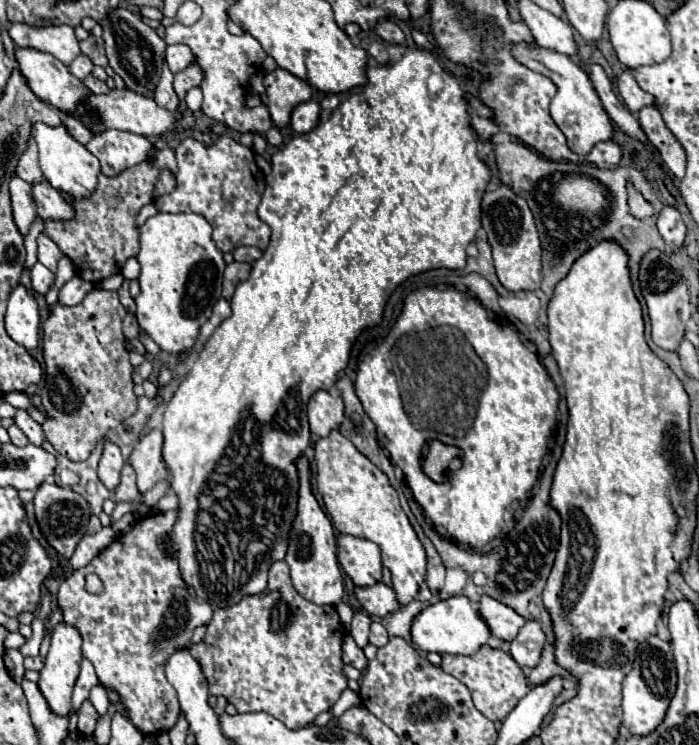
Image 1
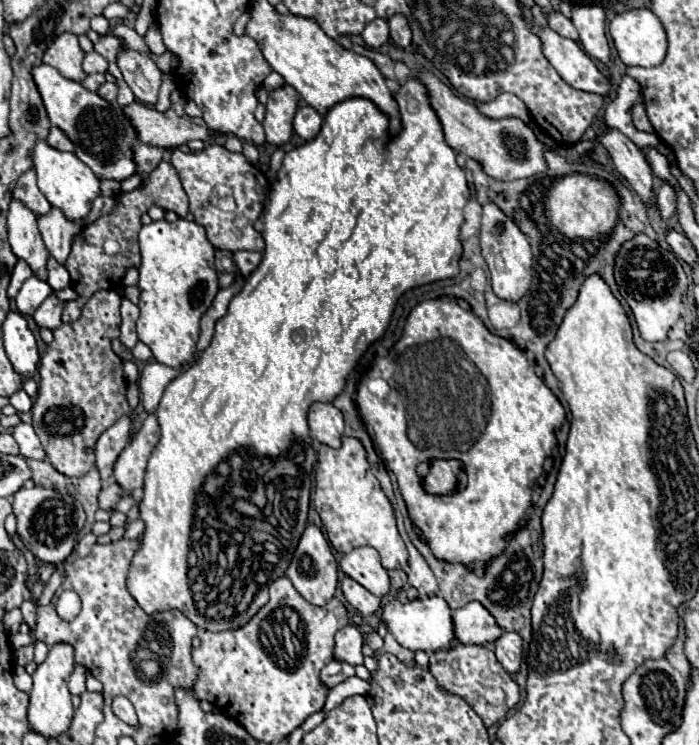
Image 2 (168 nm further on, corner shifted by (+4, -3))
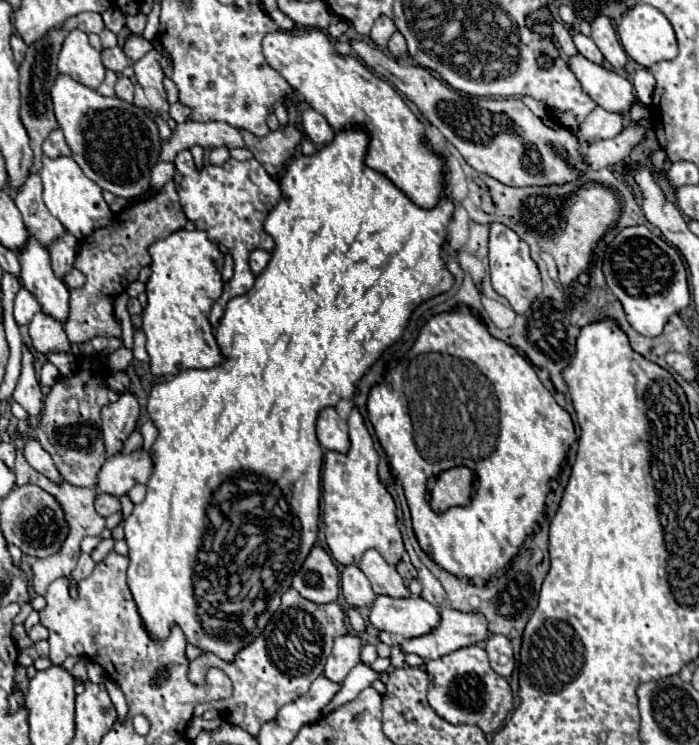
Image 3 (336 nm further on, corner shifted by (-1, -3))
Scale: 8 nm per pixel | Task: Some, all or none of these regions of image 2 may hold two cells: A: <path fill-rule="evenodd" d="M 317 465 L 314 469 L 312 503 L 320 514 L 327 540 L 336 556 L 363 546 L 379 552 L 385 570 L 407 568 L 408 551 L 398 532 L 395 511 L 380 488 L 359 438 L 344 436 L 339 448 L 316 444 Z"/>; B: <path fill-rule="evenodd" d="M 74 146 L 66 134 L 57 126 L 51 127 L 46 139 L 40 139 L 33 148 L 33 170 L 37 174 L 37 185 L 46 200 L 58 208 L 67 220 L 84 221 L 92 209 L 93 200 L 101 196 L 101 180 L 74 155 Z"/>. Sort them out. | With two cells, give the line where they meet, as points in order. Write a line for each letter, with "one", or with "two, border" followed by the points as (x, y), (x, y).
A: one
B: two, border (45, 139), (52, 147), (61, 151), (72, 152)

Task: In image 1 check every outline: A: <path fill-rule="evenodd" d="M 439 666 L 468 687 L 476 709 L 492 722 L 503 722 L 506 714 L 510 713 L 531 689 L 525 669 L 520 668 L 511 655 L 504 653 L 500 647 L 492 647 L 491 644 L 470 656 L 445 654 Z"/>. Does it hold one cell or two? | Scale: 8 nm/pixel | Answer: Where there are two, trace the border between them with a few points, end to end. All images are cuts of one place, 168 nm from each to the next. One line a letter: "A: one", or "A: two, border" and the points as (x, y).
A: one

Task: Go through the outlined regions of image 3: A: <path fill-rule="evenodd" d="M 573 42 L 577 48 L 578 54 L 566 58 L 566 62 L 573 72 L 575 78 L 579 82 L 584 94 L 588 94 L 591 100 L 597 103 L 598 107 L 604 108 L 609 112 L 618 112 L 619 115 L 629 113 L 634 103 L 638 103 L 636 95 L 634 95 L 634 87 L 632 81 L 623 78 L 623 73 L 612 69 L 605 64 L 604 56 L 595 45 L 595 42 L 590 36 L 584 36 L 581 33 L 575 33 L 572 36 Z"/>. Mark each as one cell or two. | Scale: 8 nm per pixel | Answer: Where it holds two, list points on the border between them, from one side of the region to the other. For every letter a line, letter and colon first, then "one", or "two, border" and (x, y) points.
A: two, border (578, 53), (582, 53), (596, 63), (604, 64)

